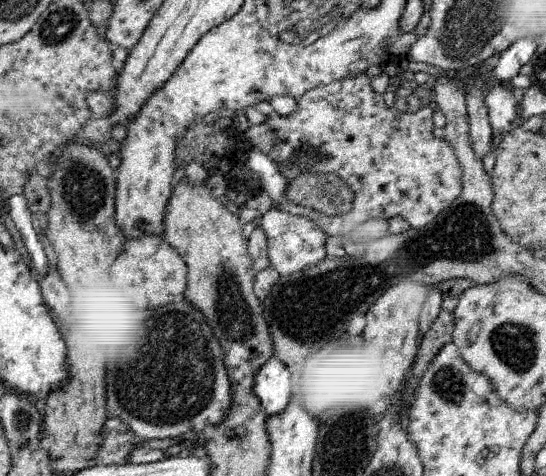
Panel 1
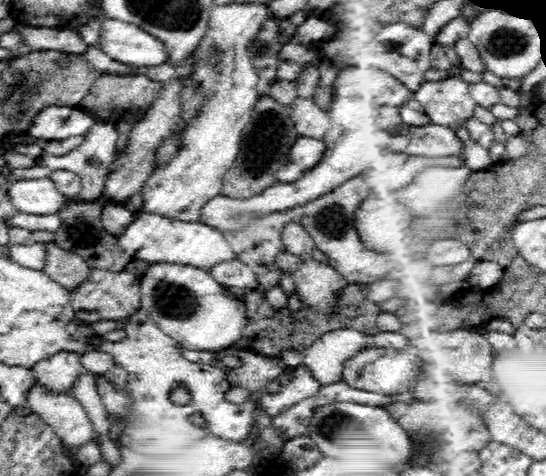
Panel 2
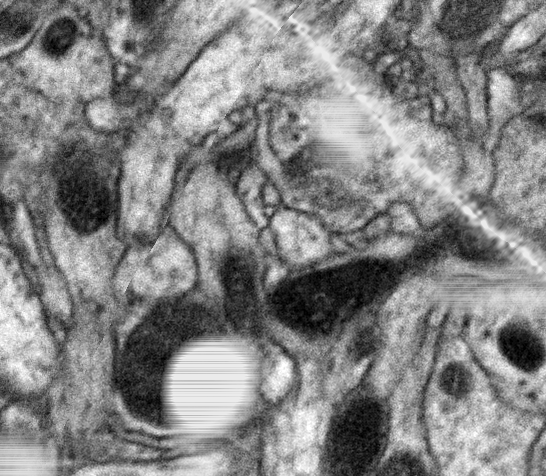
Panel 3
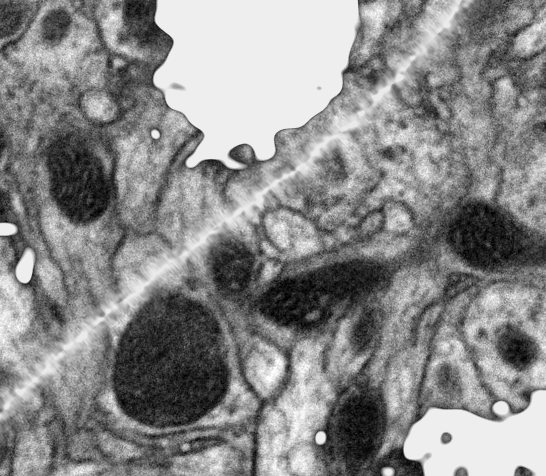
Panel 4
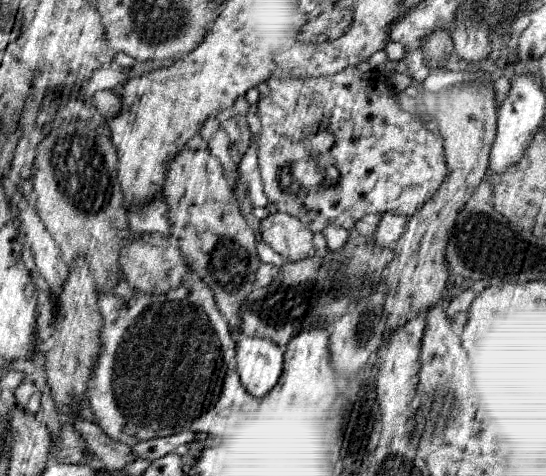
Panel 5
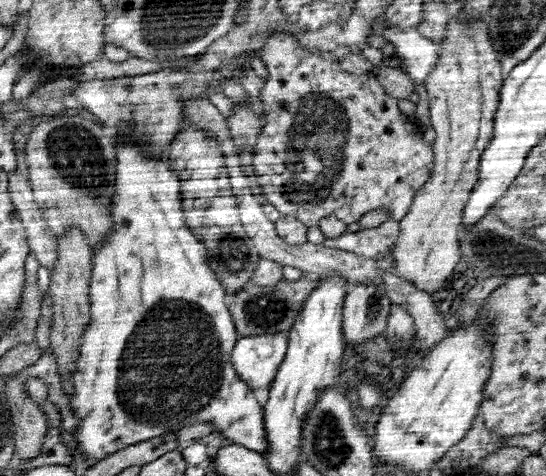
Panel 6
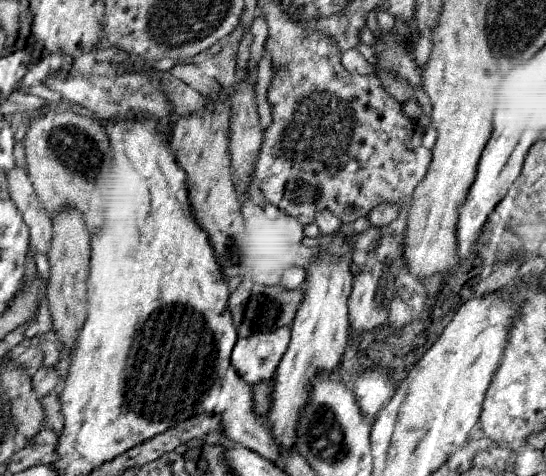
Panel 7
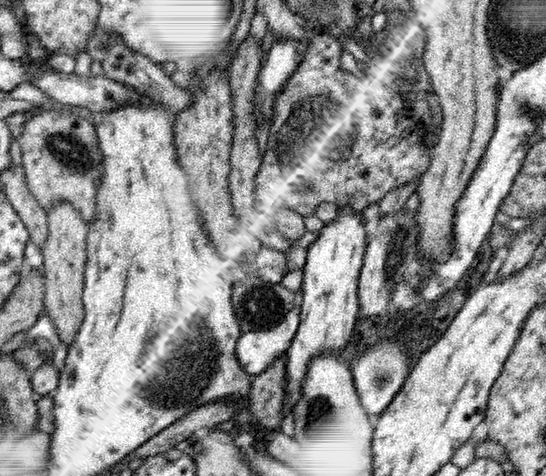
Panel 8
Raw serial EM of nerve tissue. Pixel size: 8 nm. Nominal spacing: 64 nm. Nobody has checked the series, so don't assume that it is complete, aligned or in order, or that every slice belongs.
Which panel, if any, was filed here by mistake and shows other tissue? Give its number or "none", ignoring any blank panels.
2

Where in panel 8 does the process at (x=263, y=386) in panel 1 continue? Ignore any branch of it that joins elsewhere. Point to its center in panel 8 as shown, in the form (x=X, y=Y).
(x=257, y=350)

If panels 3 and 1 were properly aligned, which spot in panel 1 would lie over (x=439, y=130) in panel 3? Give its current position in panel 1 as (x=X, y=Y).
(x=440, y=143)

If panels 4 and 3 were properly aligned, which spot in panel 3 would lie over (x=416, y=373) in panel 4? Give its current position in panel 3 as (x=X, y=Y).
(x=422, y=374)

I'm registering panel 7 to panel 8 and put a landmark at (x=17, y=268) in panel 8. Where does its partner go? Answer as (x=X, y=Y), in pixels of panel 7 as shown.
(x=21, y=263)

